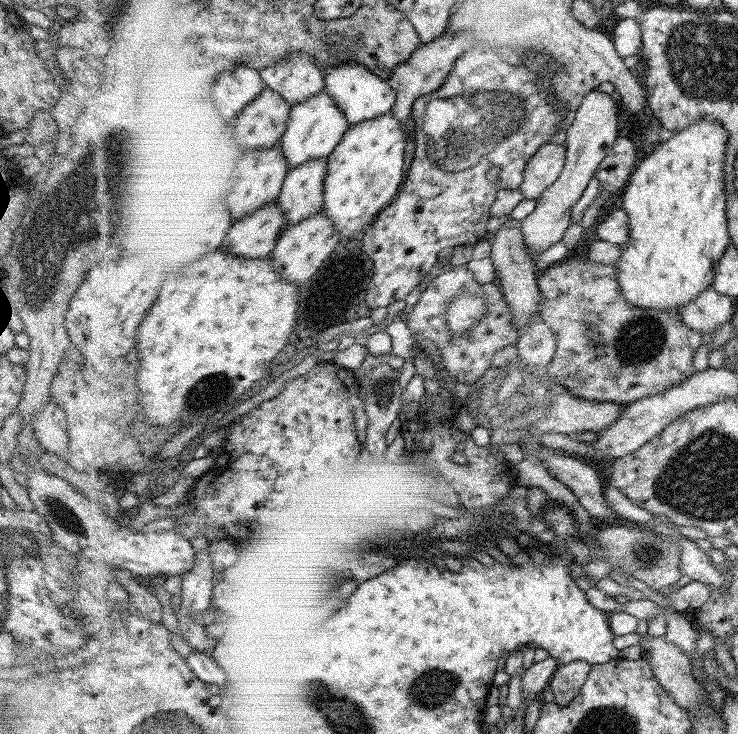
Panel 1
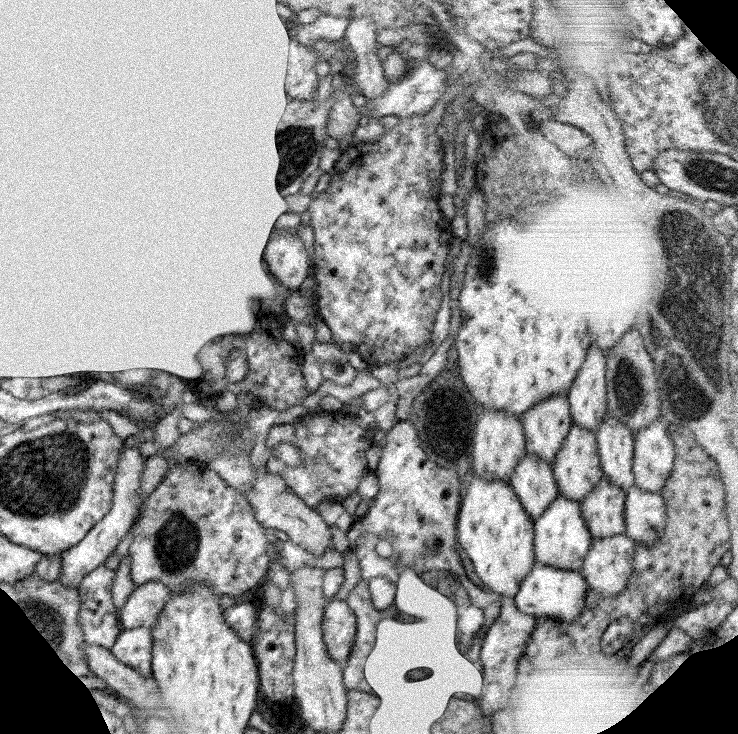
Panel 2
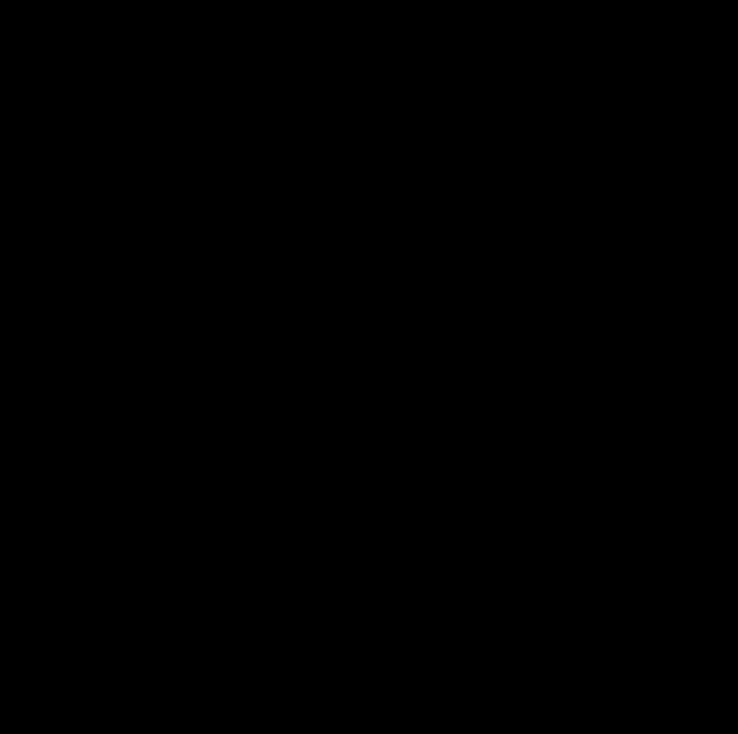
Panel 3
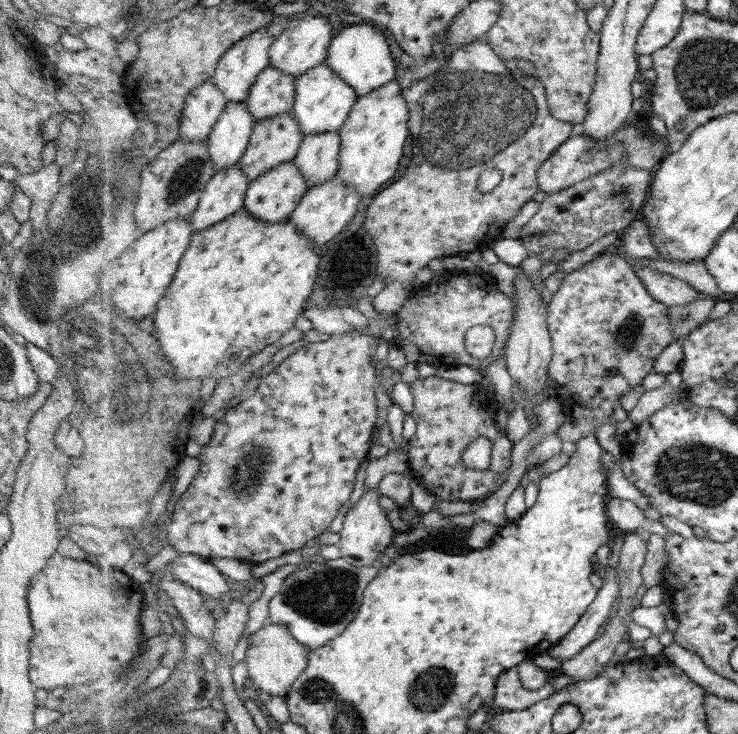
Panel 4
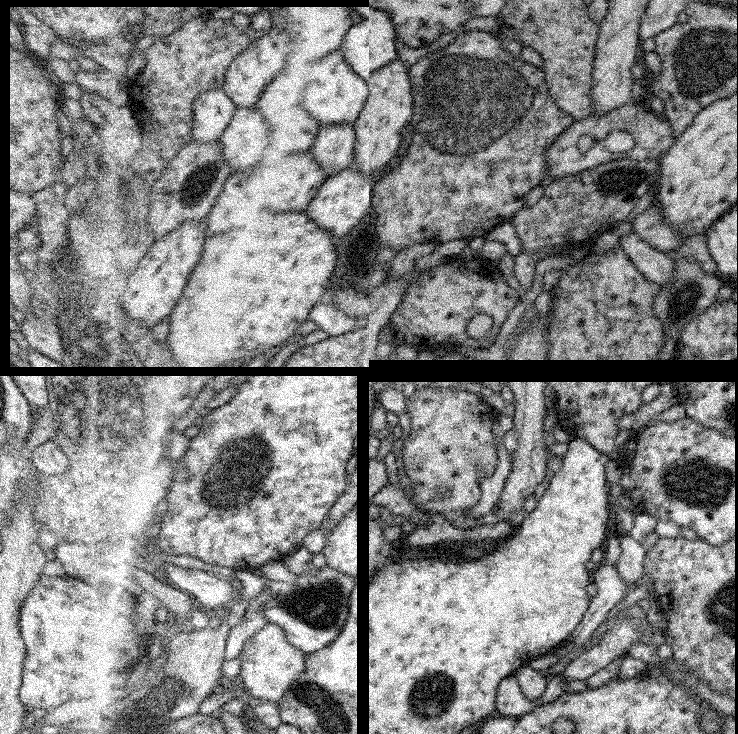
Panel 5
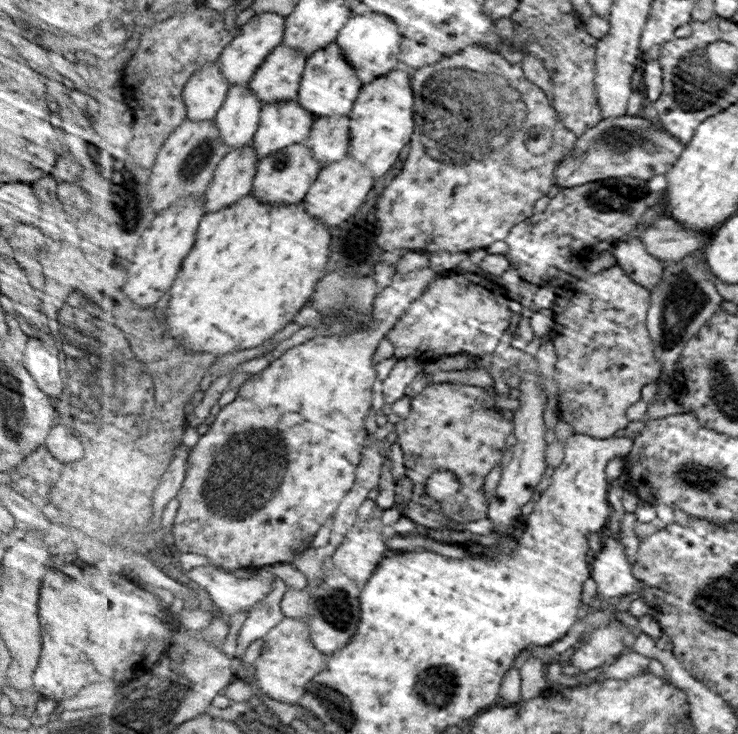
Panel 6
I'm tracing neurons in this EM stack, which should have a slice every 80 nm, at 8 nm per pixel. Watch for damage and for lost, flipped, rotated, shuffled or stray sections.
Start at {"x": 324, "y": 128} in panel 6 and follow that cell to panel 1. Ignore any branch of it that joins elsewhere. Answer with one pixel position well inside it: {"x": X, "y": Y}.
{"x": 303, "y": 196}

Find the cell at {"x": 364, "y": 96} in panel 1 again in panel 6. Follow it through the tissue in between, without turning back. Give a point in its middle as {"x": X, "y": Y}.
{"x": 372, "y": 44}

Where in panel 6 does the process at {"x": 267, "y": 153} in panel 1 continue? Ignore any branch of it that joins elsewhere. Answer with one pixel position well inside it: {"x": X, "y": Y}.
{"x": 283, "y": 125}

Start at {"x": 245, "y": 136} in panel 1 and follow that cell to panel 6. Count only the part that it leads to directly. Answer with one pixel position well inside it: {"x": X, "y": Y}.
{"x": 279, "y": 80}

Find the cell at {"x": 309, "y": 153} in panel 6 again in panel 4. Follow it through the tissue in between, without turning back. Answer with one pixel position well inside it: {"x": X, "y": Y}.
{"x": 275, "y": 197}

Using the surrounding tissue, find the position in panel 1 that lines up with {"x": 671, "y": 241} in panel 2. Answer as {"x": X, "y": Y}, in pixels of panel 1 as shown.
{"x": 49, "y": 293}

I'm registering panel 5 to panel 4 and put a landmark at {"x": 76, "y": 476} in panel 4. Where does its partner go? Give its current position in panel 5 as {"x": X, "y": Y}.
{"x": 62, "y": 491}

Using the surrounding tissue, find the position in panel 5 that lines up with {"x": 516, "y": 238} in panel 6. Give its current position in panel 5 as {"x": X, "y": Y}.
{"x": 516, "y": 224}

